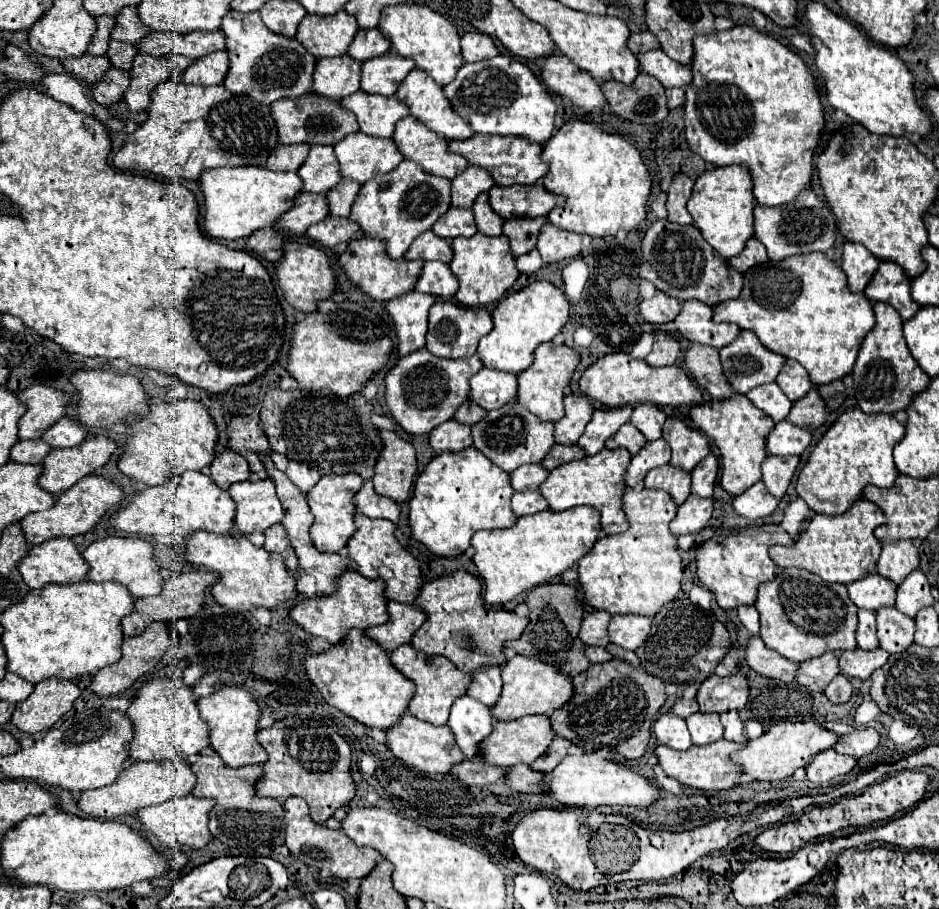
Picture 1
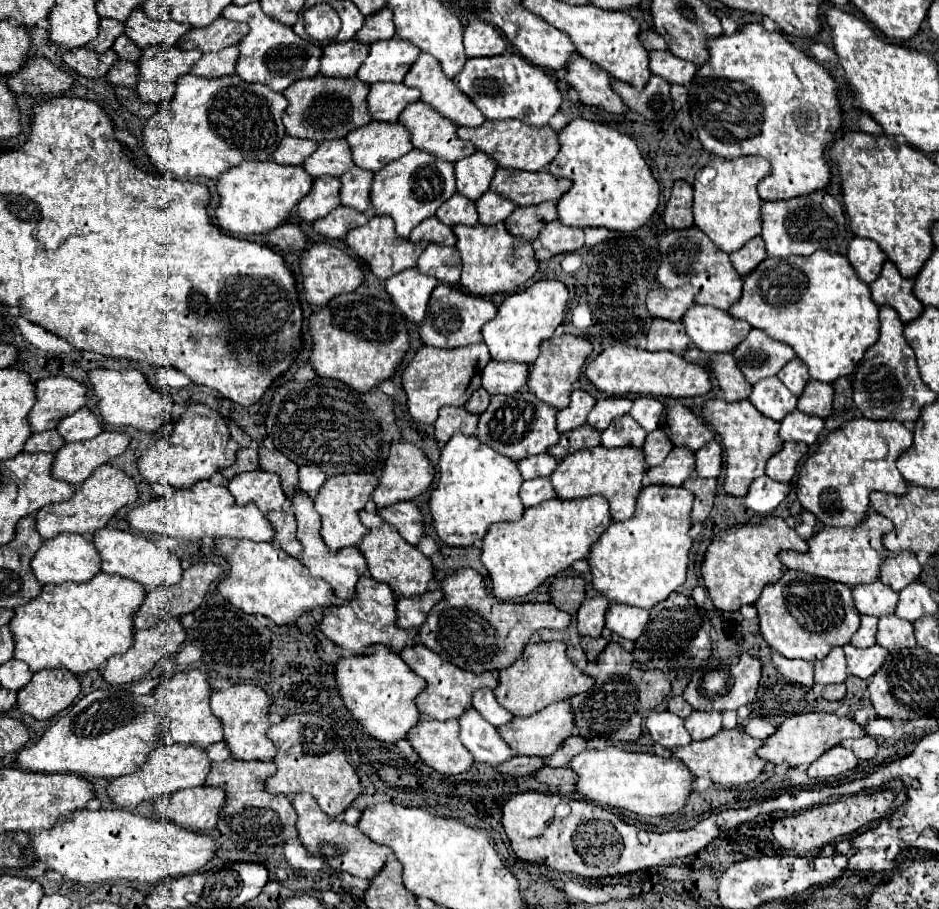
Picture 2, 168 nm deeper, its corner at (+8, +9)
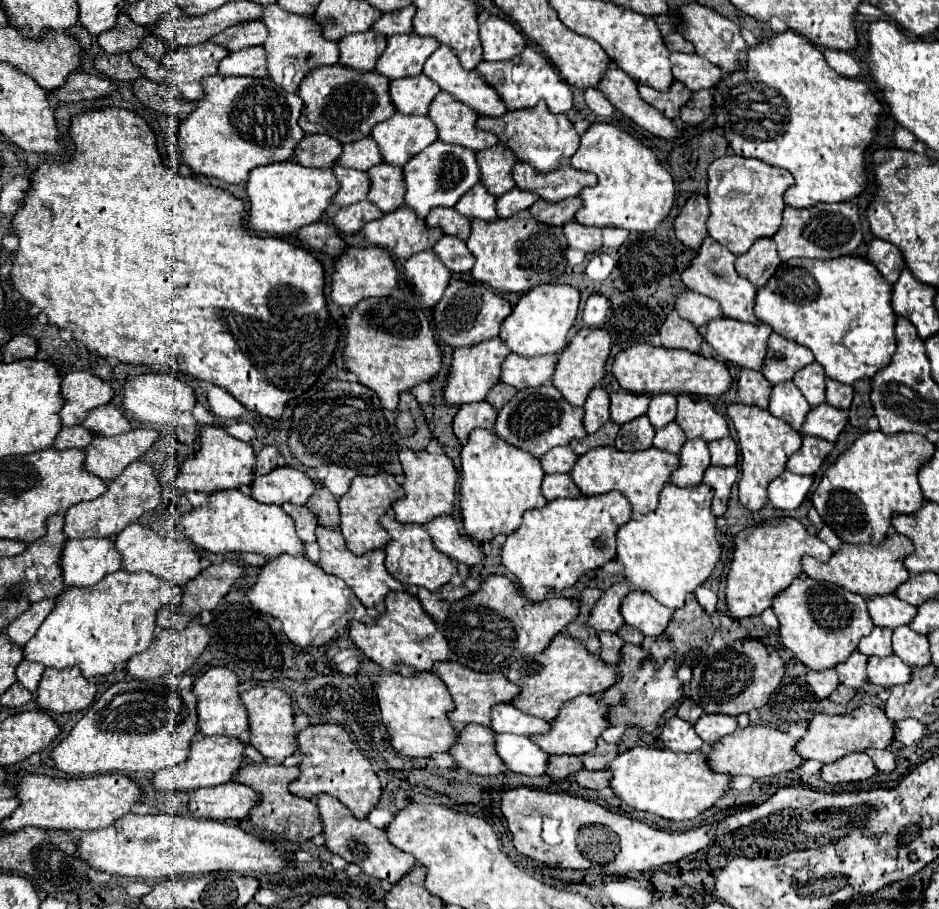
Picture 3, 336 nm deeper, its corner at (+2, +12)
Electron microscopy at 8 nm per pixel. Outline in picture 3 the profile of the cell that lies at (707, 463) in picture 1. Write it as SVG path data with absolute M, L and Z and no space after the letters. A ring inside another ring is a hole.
M731 436L709 442L709 450L713 466L733 466L737 462L737 444Z

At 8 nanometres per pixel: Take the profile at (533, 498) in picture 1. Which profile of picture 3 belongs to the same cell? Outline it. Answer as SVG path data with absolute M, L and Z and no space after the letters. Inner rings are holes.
M547 474L543 478L543 486L541 486L543 494L547 500L555 500L555 498L567 498L567 496L579 496L579 488L573 484L569 474Z

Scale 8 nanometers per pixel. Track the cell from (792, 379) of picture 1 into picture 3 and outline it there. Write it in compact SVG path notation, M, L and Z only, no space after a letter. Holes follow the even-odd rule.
M817 362L801 368L795 374L793 382L803 392L803 396L807 398L807 402L811 406L817 406L817 404L825 402L825 372Z

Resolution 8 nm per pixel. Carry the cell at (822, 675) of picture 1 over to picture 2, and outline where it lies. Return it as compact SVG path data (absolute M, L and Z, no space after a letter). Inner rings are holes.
M833 647L827 655L827 659L819 659L819 663L813 663L815 673L815 685L829 685L829 683L843 683L849 675L845 653L841 647Z

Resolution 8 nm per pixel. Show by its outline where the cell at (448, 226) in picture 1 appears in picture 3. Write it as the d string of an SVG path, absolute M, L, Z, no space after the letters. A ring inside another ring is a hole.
M479 182L465 196L461 196L461 200L455 204L455 210L459 214L467 216L469 220L473 220L473 218L493 220L493 218L497 218L495 206L497 206L497 198L493 194L489 194L489 190Z

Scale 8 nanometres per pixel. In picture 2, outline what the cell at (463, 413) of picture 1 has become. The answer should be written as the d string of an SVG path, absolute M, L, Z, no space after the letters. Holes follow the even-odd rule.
M479 389L479 391L475 391L475 395L471 395L471 399L463 405L467 411L473 411L473 413L481 413L481 411L485 411L487 409L487 405L489 405L489 395L487 395L487 391L483 391L483 389Z

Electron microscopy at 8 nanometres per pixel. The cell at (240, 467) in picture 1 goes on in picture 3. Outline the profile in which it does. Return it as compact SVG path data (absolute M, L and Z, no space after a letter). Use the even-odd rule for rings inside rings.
M265 446L265 448L257 454L255 476L269 474L271 470L275 470L275 468L279 466L279 456L281 456L281 452L279 452L275 446Z

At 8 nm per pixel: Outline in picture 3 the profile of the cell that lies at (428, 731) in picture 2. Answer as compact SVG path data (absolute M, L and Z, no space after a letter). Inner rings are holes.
M469 724L459 730L459 742L451 748L461 770L479 776L497 776L507 772L505 762L495 750L495 732L485 726Z

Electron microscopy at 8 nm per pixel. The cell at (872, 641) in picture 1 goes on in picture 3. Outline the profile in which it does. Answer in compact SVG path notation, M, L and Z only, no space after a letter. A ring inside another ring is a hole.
M875 626L869 636L861 638L859 650L861 650L865 656L879 656L879 658L891 656L891 654L893 654L891 636L893 636L893 632L891 632L889 628L877 628L877 626Z

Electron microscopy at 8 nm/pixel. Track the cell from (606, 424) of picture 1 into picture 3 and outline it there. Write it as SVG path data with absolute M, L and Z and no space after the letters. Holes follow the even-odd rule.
M625 390L611 392L611 420L617 424L631 422L647 412L649 408L649 396L647 394L631 394Z

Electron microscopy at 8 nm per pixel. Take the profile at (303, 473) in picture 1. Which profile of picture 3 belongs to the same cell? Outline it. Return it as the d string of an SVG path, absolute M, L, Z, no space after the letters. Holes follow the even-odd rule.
M331 464L329 474L323 484L331 490L331 494L335 498L341 498L345 492L349 492L349 484L355 476L357 476L357 470L353 470L353 468L343 468L343 466Z

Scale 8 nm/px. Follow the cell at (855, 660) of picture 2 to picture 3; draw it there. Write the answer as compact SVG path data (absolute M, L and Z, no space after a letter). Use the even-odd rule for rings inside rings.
M871 656L867 664L867 674L873 684L879 684L883 688L907 684L913 676L911 668L903 664L897 656L887 656L887 658Z

